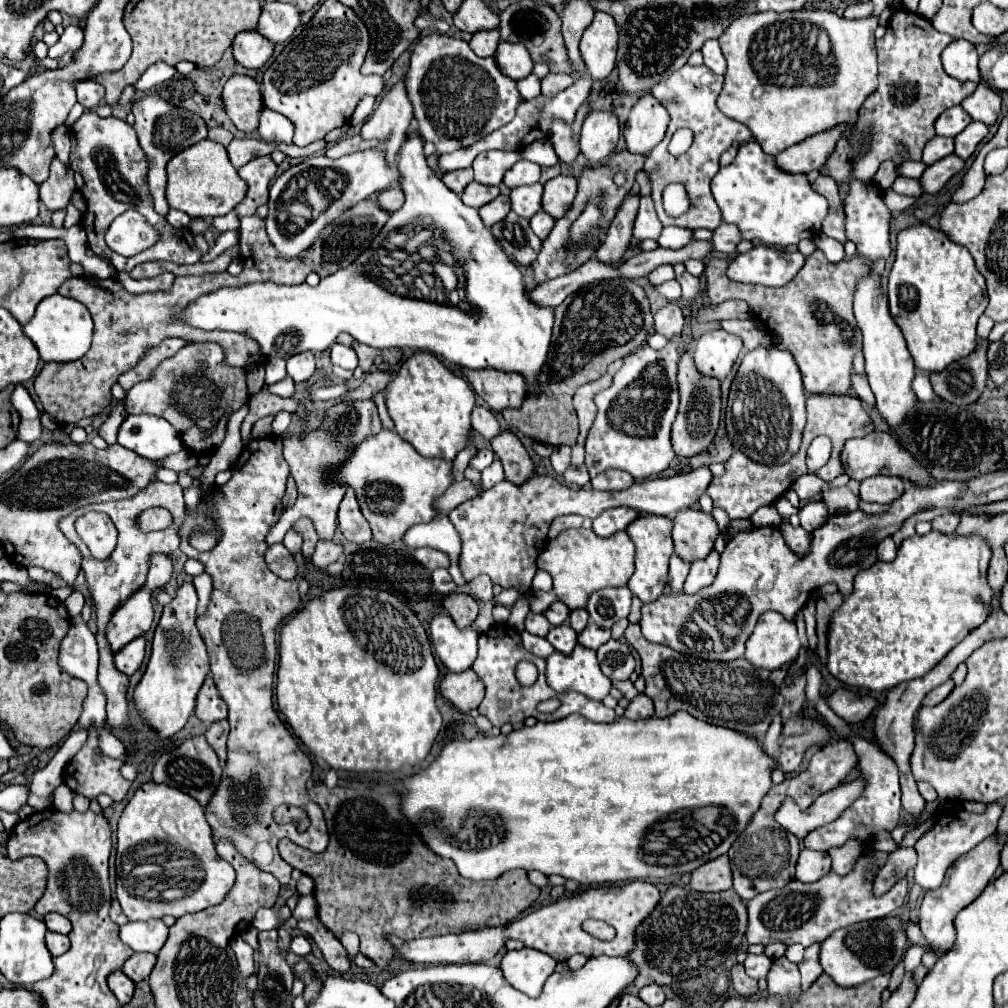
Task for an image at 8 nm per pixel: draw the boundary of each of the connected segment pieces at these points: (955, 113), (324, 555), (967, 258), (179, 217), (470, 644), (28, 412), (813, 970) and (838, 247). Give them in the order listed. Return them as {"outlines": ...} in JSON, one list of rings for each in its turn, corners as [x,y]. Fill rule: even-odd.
{"outlines":[[[[953,106],[947,112],[943,112],[937,122],[935,122],[935,132],[937,136],[945,136],[945,138],[953,138],[959,132],[963,132],[967,128],[967,124],[971,122],[971,118],[967,116],[967,112],[963,112],[961,106]]],[[[319,540],[317,550],[313,554],[313,566],[315,568],[327,568],[329,564],[337,562],[341,558],[341,554],[343,554],[343,546],[341,544]]],[[[915,224],[909,228],[903,228],[897,234],[897,252],[895,252],[895,262],[889,272],[889,282],[887,282],[887,298],[889,298],[889,310],[891,318],[897,322],[901,328],[907,348],[915,360],[915,366],[919,370],[935,372],[943,370],[947,364],[967,356],[969,352],[975,350],[977,346],[977,320],[985,312],[989,300],[987,300],[987,290],[985,290],[985,280],[977,272],[973,264],[973,256],[969,250],[961,244],[955,244],[949,240],[947,234],[939,232],[937,228],[931,228],[929,224]]],[[[169,210],[169,214],[167,214],[167,222],[171,224],[171,226],[175,226],[175,228],[189,228],[189,222],[191,222],[191,218],[185,214],[185,212],[181,212],[181,210]]],[[[437,614],[429,626],[431,644],[443,666],[451,672],[463,672],[471,668],[477,656],[477,632],[473,628],[459,630],[451,616]]],[[[21,384],[15,388],[15,392],[13,392],[13,398],[11,398],[11,400],[13,400],[13,404],[15,404],[17,412],[21,414],[21,418],[27,418],[27,420],[41,418],[41,412],[39,412],[37,404],[33,402],[31,394],[29,394]]],[[[815,942],[809,948],[805,948],[805,958],[799,964],[803,990],[807,990],[817,980],[819,974],[823,974],[823,968],[821,968],[821,962],[819,962],[819,950],[821,950],[821,942]]],[[[819,232],[819,234],[813,238],[813,242],[815,242],[815,246],[827,256],[829,262],[841,262],[841,260],[845,258],[843,244],[837,242],[837,240],[833,240],[833,238],[829,238],[827,234]]]]}

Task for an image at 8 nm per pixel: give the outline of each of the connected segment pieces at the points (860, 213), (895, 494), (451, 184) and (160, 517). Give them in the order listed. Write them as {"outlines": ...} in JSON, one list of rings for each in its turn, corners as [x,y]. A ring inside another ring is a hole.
{"outlines":[[[[851,182],[849,196],[843,202],[847,236],[849,236],[849,240],[853,240],[857,244],[857,252],[867,256],[871,264],[879,258],[887,258],[889,252],[891,252],[891,244],[889,244],[889,218],[891,218],[891,212],[883,204],[881,192],[883,190],[873,182],[869,182],[869,184]]],[[[871,476],[861,482],[859,498],[865,502],[891,504],[903,494],[903,480],[897,476]]],[[[465,168],[465,170],[459,170],[459,172],[449,172],[447,176],[443,176],[443,184],[457,194],[461,194],[469,182],[473,182],[473,168]]],[[[149,508],[149,510],[141,512],[137,518],[137,526],[143,532],[161,530],[167,524],[171,524],[171,513],[165,508]]]]}

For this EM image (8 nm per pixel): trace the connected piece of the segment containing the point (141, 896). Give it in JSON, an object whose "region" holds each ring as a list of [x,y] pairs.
{"region":[[[145,782],[143,786],[139,786],[125,806],[117,830],[117,900],[127,918],[151,920],[165,914],[179,918],[189,912],[199,912],[203,908],[219,904],[223,896],[231,890],[233,882],[235,870],[231,864],[217,856],[211,828],[203,814],[203,806],[187,792],[181,792],[167,784]]]}

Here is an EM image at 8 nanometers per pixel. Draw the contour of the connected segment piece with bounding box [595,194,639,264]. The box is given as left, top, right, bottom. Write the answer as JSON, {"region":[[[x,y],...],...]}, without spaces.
{"region":[[[629,194],[623,204],[619,206],[609,230],[607,238],[603,240],[603,248],[599,248],[597,258],[607,264],[615,264],[625,254],[631,238],[633,238],[633,224],[639,208],[639,194]]]}

